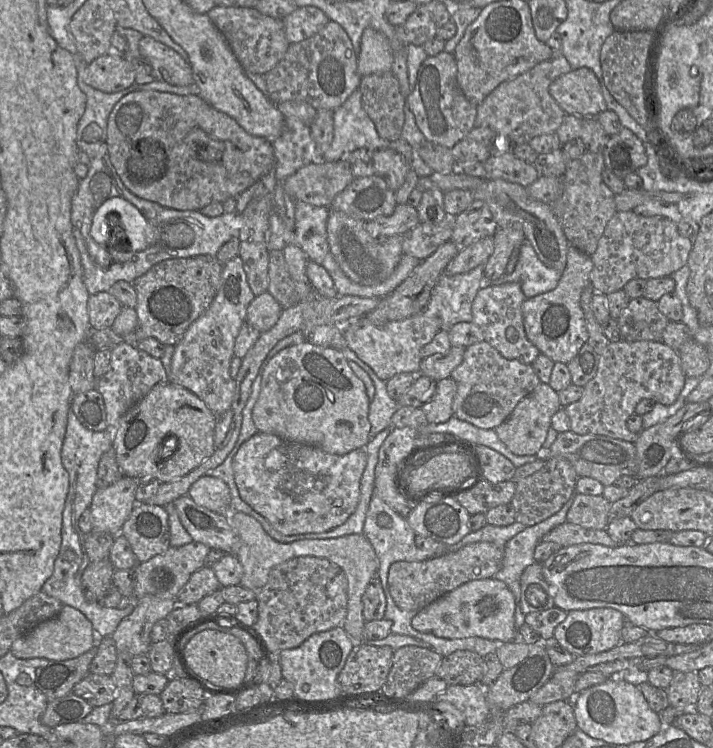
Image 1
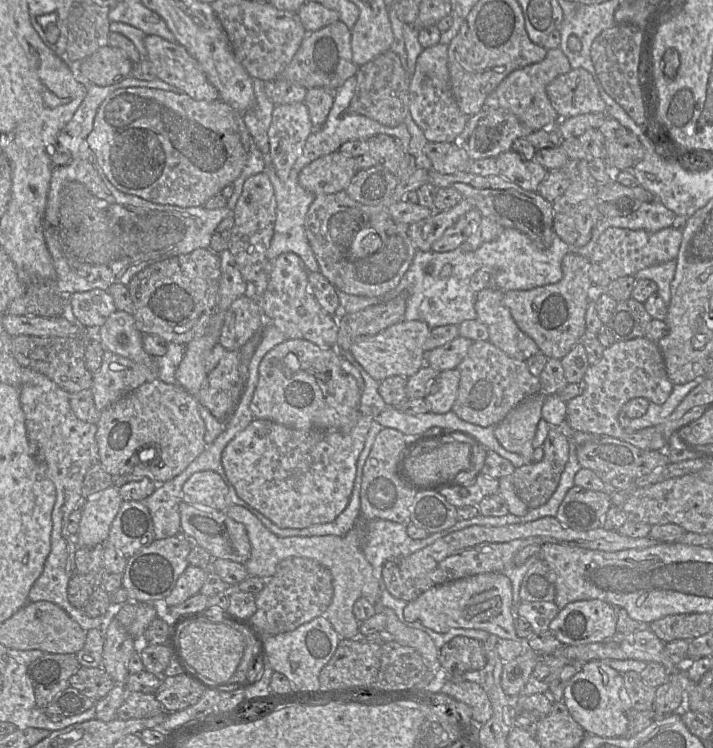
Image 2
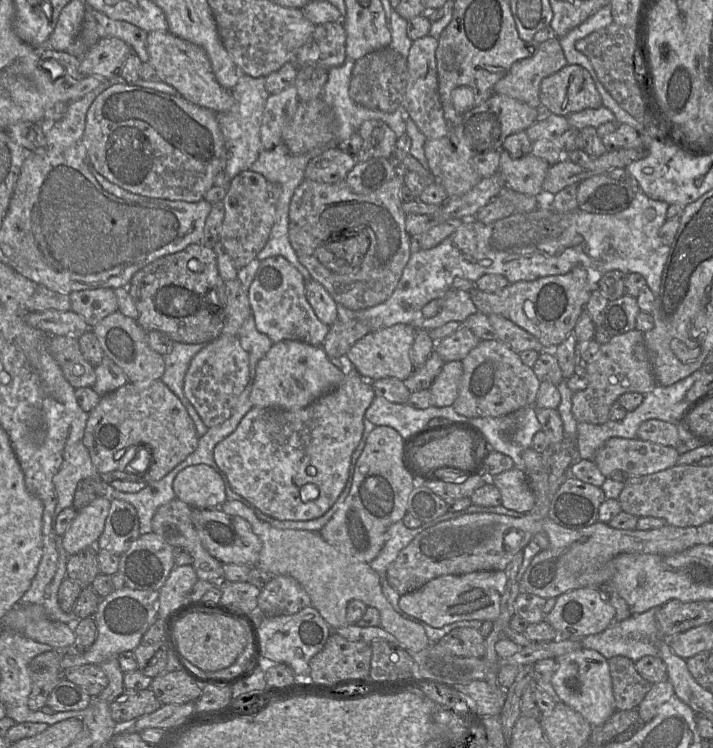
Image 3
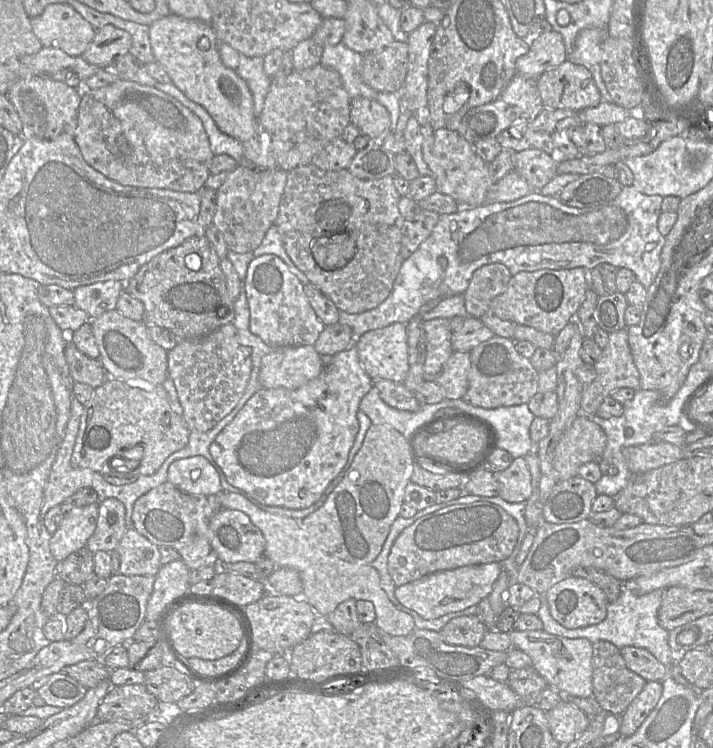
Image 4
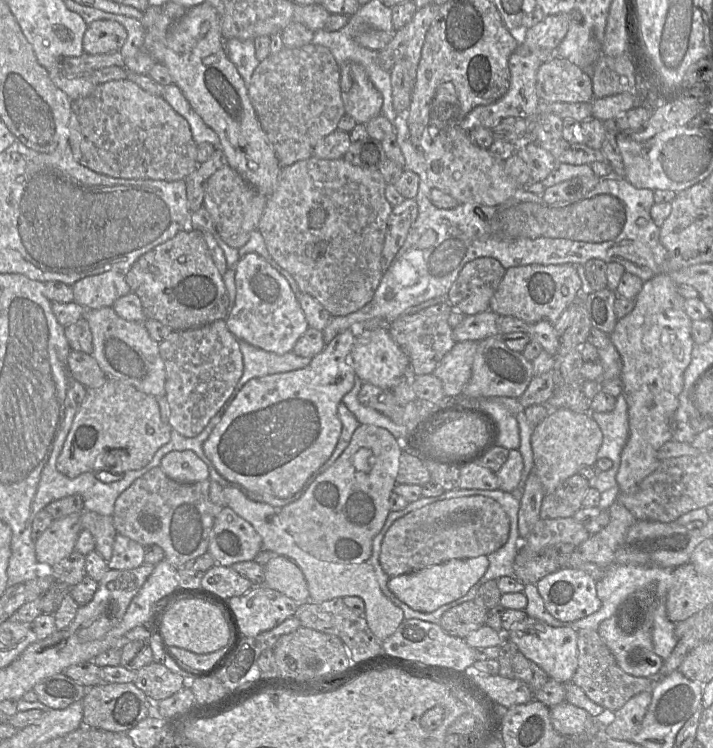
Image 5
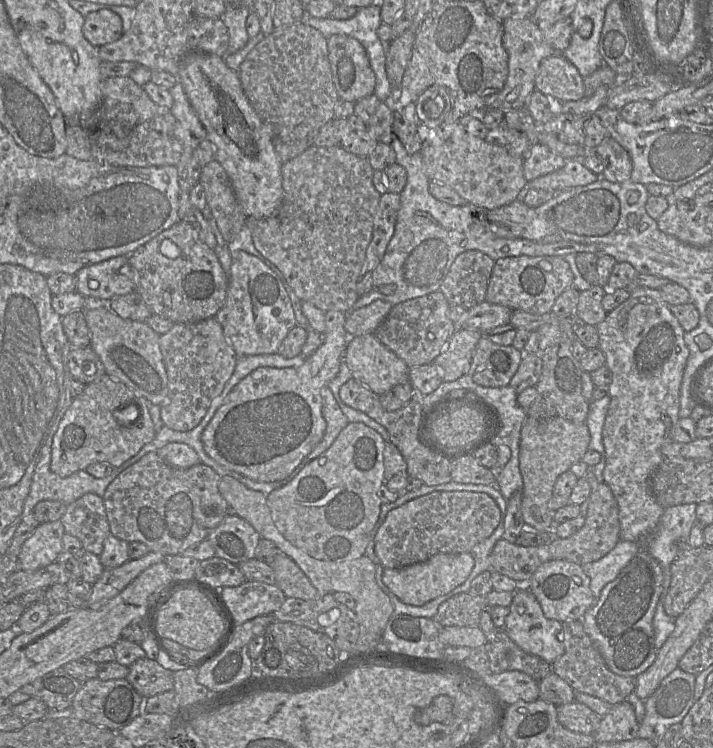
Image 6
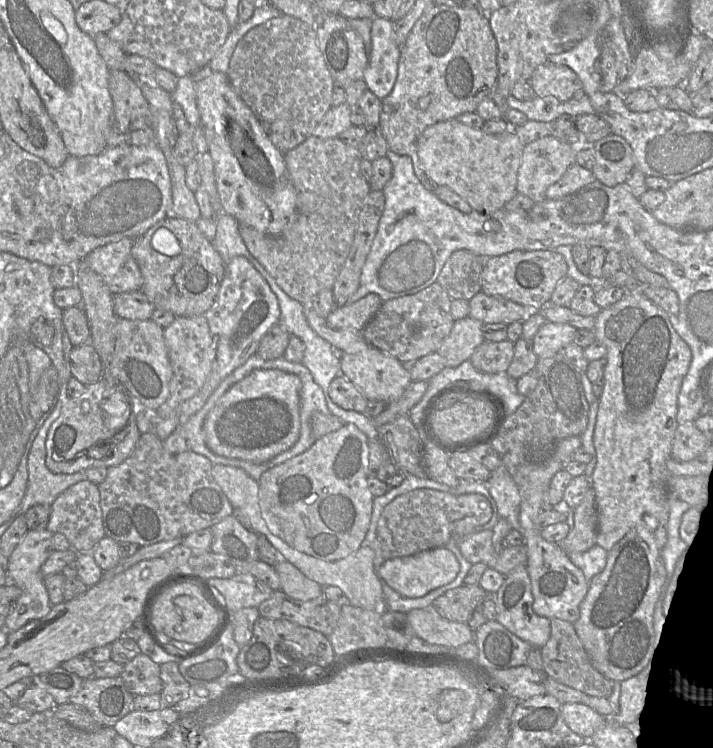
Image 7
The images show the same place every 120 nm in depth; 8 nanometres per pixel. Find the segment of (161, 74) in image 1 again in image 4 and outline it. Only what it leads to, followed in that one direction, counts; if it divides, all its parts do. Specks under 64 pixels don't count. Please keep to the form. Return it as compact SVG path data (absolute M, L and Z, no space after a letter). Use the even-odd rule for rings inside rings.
M169 14L149 26L149 37L155 62L163 67L180 91L209 113L221 132L242 144L244 159L259 169L277 169L270 137L254 113L252 93L236 71L222 63L219 38L212 23ZM202 38L209 41L207 50L198 46Z

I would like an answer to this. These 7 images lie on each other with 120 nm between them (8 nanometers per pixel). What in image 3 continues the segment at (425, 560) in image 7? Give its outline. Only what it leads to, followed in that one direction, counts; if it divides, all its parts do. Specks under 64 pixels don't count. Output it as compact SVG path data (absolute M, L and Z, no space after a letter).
M504 570L439 576L417 590L400 595L398 603L405 613L419 618L433 628L441 628L464 620L494 622L500 615L501 597L505 592L507 581Z

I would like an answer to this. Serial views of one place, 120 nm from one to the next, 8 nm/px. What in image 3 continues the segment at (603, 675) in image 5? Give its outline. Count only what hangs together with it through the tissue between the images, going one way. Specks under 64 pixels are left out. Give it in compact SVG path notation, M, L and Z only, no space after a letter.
M624 656L607 660L617 711L634 710L640 705L652 684L637 672L634 662Z

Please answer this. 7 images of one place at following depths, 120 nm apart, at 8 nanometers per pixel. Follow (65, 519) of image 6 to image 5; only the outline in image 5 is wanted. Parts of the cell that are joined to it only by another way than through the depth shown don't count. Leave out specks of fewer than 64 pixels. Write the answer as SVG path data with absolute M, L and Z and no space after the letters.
M85 510L80 513L80 519L82 529L88 530L94 537L95 551L108 563L113 554L117 534L112 517Z

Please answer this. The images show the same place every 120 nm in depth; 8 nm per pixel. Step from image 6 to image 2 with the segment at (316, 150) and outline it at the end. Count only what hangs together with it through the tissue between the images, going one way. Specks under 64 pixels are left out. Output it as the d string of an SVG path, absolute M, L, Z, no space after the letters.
M417 168L409 178L399 181L390 197L377 206L361 204L350 198L345 191L314 197L305 217L305 233L318 262L319 272L337 291L365 297L380 297L399 284L417 249L409 238L409 225L394 221L390 216L389 207L402 201L404 194L417 191L426 183L429 183L428 171Z

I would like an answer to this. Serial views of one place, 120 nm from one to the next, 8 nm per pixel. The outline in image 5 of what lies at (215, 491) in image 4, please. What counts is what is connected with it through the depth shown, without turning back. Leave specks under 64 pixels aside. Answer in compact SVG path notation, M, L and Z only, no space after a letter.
M171 451L161 460L160 467L170 478L182 483L194 483L210 478L207 464L193 451Z

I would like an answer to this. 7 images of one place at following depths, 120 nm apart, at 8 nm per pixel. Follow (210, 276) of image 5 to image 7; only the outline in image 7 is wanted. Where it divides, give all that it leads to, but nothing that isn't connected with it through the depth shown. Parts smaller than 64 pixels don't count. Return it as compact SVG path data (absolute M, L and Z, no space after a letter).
M176 216L166 217L134 241L131 255L143 276L141 291L155 309L169 311L176 317L193 317L205 315L216 302L225 275L224 263L213 243L204 236L195 222Z

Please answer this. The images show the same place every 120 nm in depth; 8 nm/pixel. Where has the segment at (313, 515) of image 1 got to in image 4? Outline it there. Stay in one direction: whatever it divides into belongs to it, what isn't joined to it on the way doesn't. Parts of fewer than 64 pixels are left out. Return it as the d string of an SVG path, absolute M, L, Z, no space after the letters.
M353 344L348 349L333 355L330 363L325 365L324 370L316 378L308 381L297 389L260 388L250 397L242 409L233 418L233 420L217 435L209 447L210 454L223 471L226 480L232 486L250 494L260 504L271 507L283 507L287 509L308 508L323 498L326 488L335 478L337 478L337 476L346 466L349 452L354 444L359 430L359 422L357 419L359 405L362 398L370 391L372 387L373 381L363 369L357 355L356 346Z

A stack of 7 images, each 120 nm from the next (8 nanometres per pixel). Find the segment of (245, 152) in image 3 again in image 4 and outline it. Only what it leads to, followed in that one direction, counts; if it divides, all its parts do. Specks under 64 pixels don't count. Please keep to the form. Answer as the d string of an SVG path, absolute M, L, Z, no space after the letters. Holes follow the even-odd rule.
M240 54L235 71L247 83L253 97L254 113L259 117L272 80L264 71L263 57L247 57ZM178 88L162 92L172 96L181 104L191 110L203 123L204 129L209 139L211 150L215 155L226 154L232 157L237 163L244 159L242 144L235 138L223 133L215 124L209 113L199 104L190 100Z

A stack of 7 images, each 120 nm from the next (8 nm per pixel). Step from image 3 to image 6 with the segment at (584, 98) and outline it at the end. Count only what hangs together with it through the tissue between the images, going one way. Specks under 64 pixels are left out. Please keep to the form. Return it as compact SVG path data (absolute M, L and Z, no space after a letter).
M561 54L543 59L535 77L535 90L553 101L577 101L584 95L584 78Z

